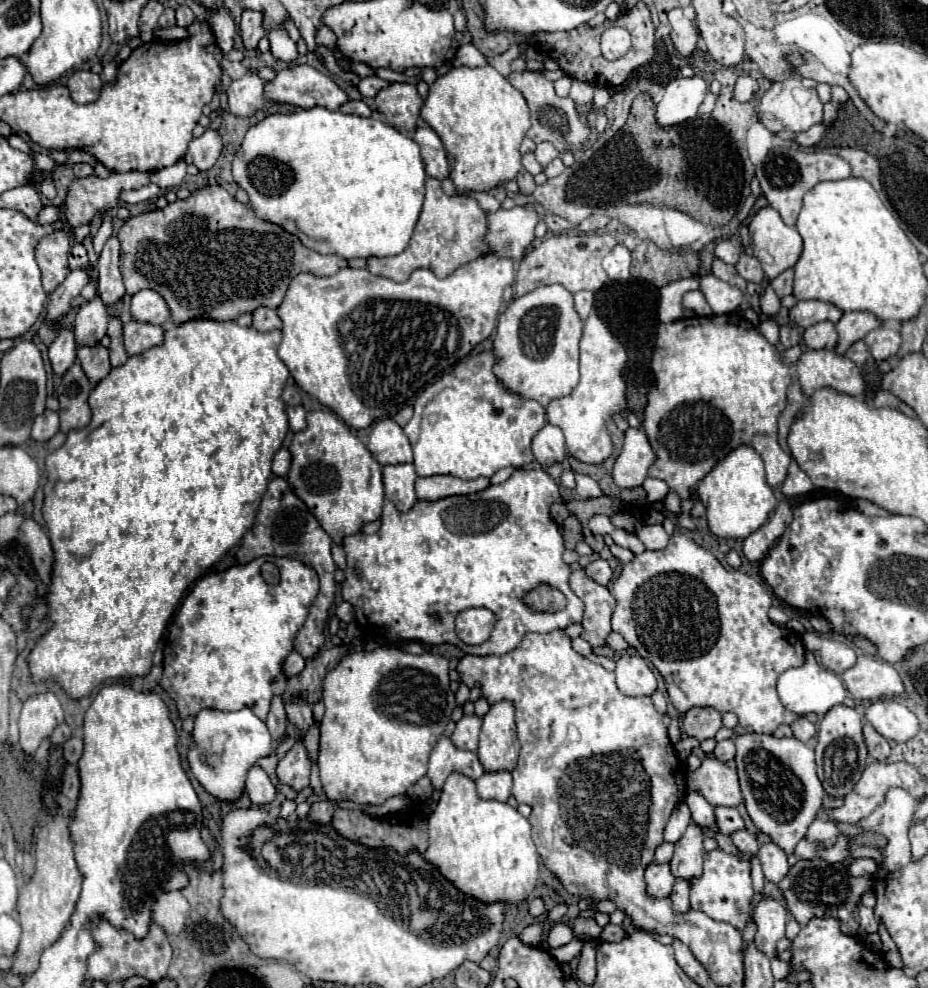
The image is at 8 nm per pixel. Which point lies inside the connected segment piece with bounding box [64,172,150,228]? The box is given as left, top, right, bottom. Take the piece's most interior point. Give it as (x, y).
(86, 197)

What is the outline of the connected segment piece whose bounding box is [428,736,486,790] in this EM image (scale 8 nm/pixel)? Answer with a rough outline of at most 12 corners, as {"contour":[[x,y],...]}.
{"contour":[[442,736],[430,754],[428,778],[440,790],[450,772],[478,780],[476,752]]}

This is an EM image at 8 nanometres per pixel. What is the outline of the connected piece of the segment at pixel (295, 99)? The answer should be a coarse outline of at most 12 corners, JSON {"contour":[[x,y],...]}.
{"contour":[[308,64],[266,84],[272,102],[336,110],[348,96]]}

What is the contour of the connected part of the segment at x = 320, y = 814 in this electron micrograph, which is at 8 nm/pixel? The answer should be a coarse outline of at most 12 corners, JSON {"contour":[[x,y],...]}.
{"contour":[[330,800],[314,802],[310,818],[328,824],[334,814]]}

